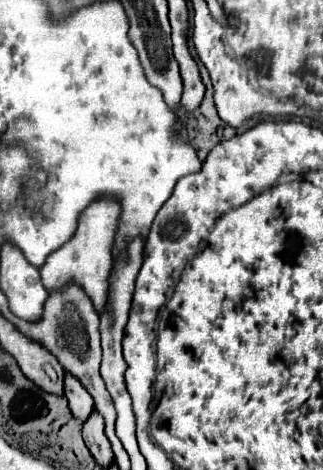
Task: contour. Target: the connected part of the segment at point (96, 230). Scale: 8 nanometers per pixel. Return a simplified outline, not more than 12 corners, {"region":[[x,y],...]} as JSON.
{"region":[[100,200],[40,268],[48,292],[78,284],[106,312],[120,206]]}

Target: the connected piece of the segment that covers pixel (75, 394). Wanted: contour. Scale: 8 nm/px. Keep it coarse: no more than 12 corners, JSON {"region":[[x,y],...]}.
{"region":[[70,374],[64,396],[74,418],[86,420],[94,410],[92,396]]}

